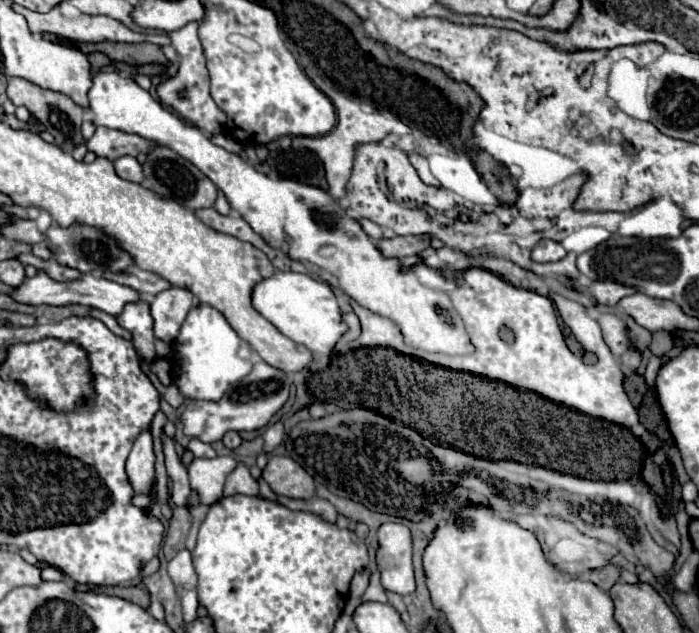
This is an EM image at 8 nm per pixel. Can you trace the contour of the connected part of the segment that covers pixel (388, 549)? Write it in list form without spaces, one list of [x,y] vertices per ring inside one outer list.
[[[384,523],[378,529],[380,549],[376,551],[382,585],[402,597],[416,591],[416,577],[412,565],[412,535],[400,523]]]

